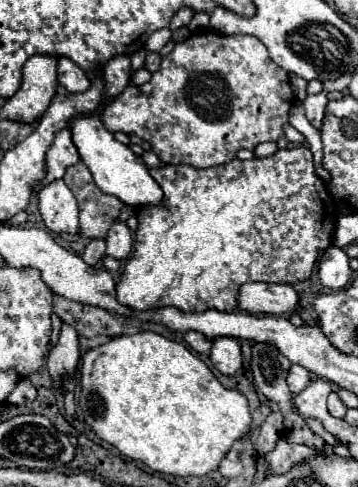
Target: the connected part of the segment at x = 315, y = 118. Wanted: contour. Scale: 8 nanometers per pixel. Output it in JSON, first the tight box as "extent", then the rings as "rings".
{"extent":[302,91,328,129],"rings":[[[324,91],[318,93],[318,95],[308,95],[308,97],[304,99],[304,103],[302,103],[304,109],[306,109],[306,117],[308,117],[308,121],[310,121],[316,129],[322,127],[322,117],[324,117],[326,103],[328,103],[328,97],[326,97]]]}

